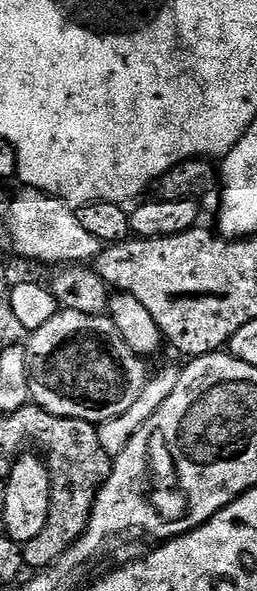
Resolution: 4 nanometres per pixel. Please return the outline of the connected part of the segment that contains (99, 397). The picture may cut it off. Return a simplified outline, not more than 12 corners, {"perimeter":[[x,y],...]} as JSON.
{"perimeter":[[58,310],[25,353],[32,403],[100,426],[151,379],[108,314]]}

